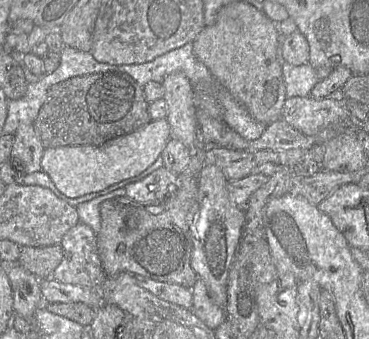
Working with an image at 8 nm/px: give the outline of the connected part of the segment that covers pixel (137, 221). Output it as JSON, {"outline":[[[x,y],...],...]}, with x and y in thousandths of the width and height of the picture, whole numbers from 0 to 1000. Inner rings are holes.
{"outline":[[[534,431],[523,440],[509,490],[480,519],[474,563],[442,593],[377,596],[344,578],[320,578],[271,602],[274,673],[263,687],[263,735],[290,817],[352,805],[369,817],[480,838],[507,853],[523,847],[537,814],[518,788],[520,646],[531,622],[537,522],[556,487],[556,454],[556,431]]]}

